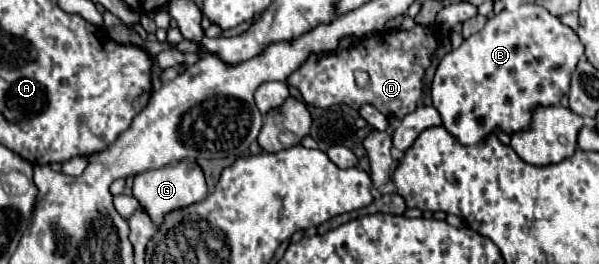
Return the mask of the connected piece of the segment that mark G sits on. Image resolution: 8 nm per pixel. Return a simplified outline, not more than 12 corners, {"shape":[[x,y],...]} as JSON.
{"shape":[[194,161],[134,177],[134,197],[154,227],[208,197]]}

